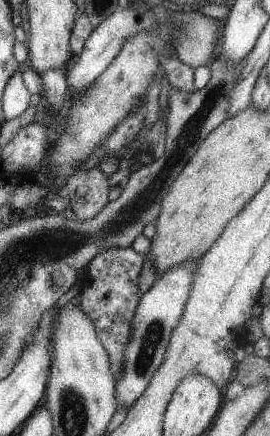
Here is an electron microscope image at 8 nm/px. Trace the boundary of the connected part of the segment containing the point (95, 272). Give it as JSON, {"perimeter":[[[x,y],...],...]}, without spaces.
{"perimeter":[[[112,248],[96,254],[86,264],[86,274],[77,283],[80,299],[79,308],[88,316],[95,326],[99,342],[103,344],[110,360],[111,374],[118,374],[124,364],[124,346],[131,337],[131,322],[134,320],[134,308],[138,302],[136,278],[142,266],[140,254],[132,248]]]}

